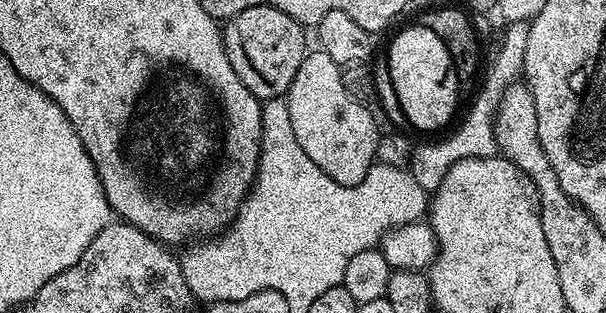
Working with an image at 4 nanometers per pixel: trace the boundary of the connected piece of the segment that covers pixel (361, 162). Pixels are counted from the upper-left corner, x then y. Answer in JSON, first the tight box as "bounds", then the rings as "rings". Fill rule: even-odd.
{"bounds":[286,49,382,187],"rings":[[[319,49],[309,50],[305,54],[302,65],[298,65],[298,73],[294,73],[294,81],[290,85],[286,96],[290,109],[290,126],[294,128],[294,137],[298,137],[298,145],[302,151],[326,177],[338,181],[338,185],[353,187],[361,183],[368,175],[373,163],[377,162],[376,151],[382,146],[380,131],[376,128],[376,119],[368,112],[365,104],[354,101],[350,93],[342,85],[340,76],[341,64],[336,63],[325,51]]]}

